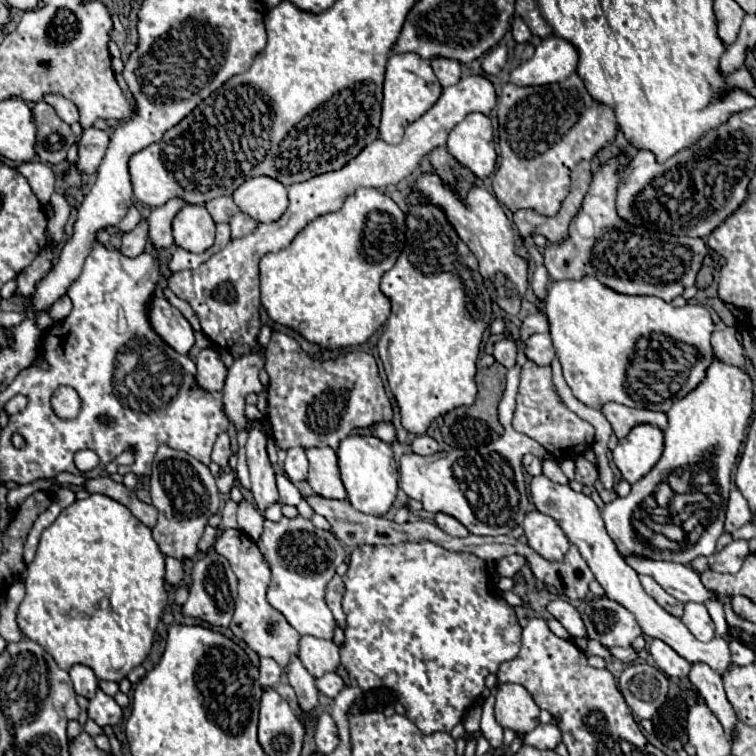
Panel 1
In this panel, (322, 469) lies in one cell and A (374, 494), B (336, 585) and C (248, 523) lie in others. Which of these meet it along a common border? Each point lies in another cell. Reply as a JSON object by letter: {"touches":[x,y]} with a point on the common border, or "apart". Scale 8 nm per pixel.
{"A":{"touches":[339,474]},"B":"apart","C":"apart"}

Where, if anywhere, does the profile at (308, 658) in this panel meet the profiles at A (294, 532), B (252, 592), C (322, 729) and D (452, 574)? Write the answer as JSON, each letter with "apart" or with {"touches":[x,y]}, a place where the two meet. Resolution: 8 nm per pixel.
{"A":{"touches":[317,637]},"B":{"touches":[299,645]},"C":"apart","D":{"touches":[339,655]}}

